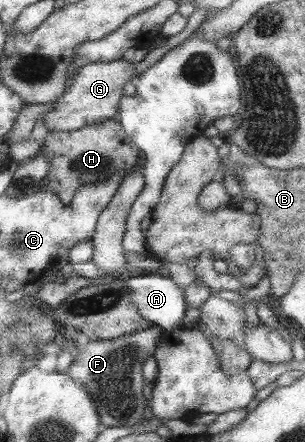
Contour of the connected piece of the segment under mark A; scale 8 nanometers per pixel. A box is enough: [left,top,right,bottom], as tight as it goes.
[125,275,186,331]

